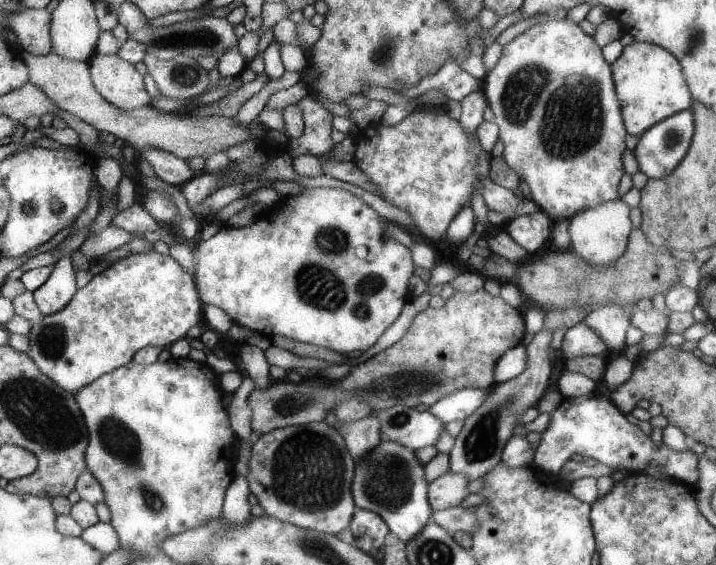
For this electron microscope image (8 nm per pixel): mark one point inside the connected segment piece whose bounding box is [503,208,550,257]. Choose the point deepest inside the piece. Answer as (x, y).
(531, 231)

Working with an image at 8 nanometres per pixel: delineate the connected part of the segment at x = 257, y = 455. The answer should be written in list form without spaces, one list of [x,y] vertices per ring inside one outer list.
[[[320,421],[264,433],[251,448],[249,473],[245,477],[249,482],[250,492],[256,496],[266,515],[300,528],[336,534],[349,526],[357,510],[352,491],[356,464],[342,434]]]

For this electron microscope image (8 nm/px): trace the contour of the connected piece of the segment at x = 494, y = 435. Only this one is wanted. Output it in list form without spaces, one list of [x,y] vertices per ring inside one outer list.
[[[544,328],[534,335],[527,345],[526,368],[509,381],[494,384],[486,400],[468,418],[465,418],[461,432],[455,438],[449,452],[449,470],[465,474],[470,482],[483,477],[501,461],[503,448],[509,438],[515,434],[514,428],[520,423],[519,418],[549,390],[553,364],[549,360],[549,344],[554,335]]]

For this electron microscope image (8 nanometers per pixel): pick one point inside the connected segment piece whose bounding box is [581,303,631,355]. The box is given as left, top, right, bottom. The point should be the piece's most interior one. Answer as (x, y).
(610, 322)

